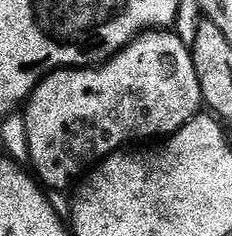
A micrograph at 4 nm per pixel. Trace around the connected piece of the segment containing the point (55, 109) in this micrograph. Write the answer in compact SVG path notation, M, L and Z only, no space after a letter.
M168 29L146 31L134 41L130 41L130 45L123 47L114 58L100 64L99 67L78 67L63 71L53 71L32 90L32 94L26 100L26 106L23 108L22 114L26 123L26 135L29 138L30 167L34 172L35 178L45 188L51 189L51 187L56 187L52 189L64 189L60 187L68 186L71 188L85 172L95 167L100 160L108 158L109 155L116 151L127 148L131 144L128 143L131 139L144 139L140 141L163 140L165 137L175 134L176 131L182 129L189 121L201 114L204 98L202 97L202 89L198 85L198 73L194 73L194 61L192 60L189 44L185 40L183 43L178 36L171 35L172 33Z

